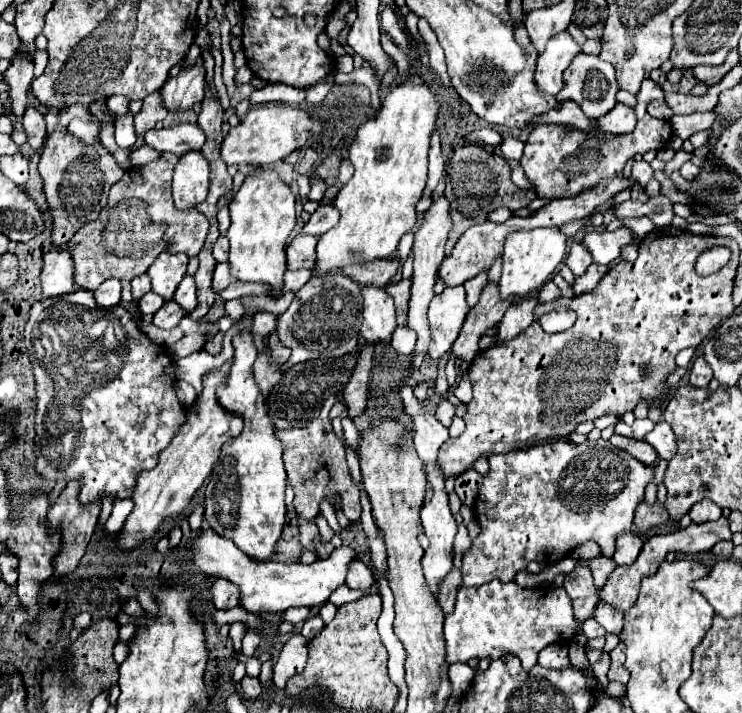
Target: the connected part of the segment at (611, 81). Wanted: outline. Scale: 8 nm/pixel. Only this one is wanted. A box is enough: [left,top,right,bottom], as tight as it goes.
[556,54,616,118]

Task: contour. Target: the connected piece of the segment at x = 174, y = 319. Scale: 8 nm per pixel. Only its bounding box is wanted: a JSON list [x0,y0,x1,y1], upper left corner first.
[152,302,184,330]

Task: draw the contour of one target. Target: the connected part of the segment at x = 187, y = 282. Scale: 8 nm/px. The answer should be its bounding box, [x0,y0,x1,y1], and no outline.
[174,276,196,310]

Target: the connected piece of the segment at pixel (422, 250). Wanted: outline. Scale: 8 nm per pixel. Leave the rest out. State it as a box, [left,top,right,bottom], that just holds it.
[406,194,452,358]

